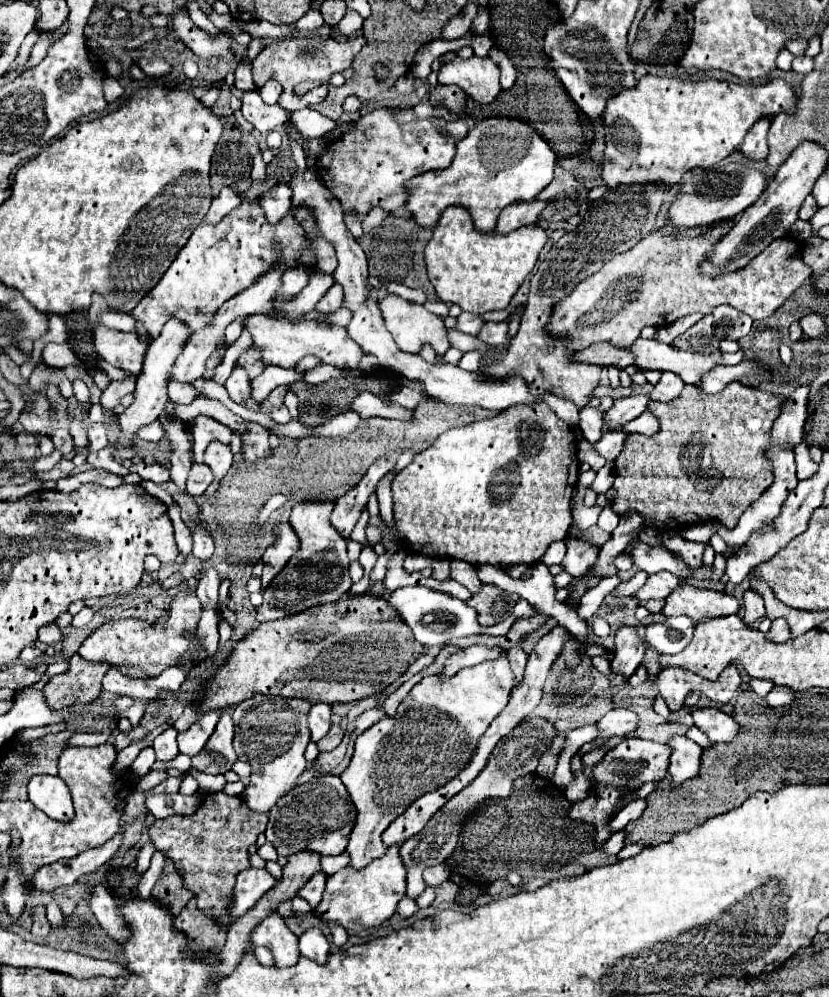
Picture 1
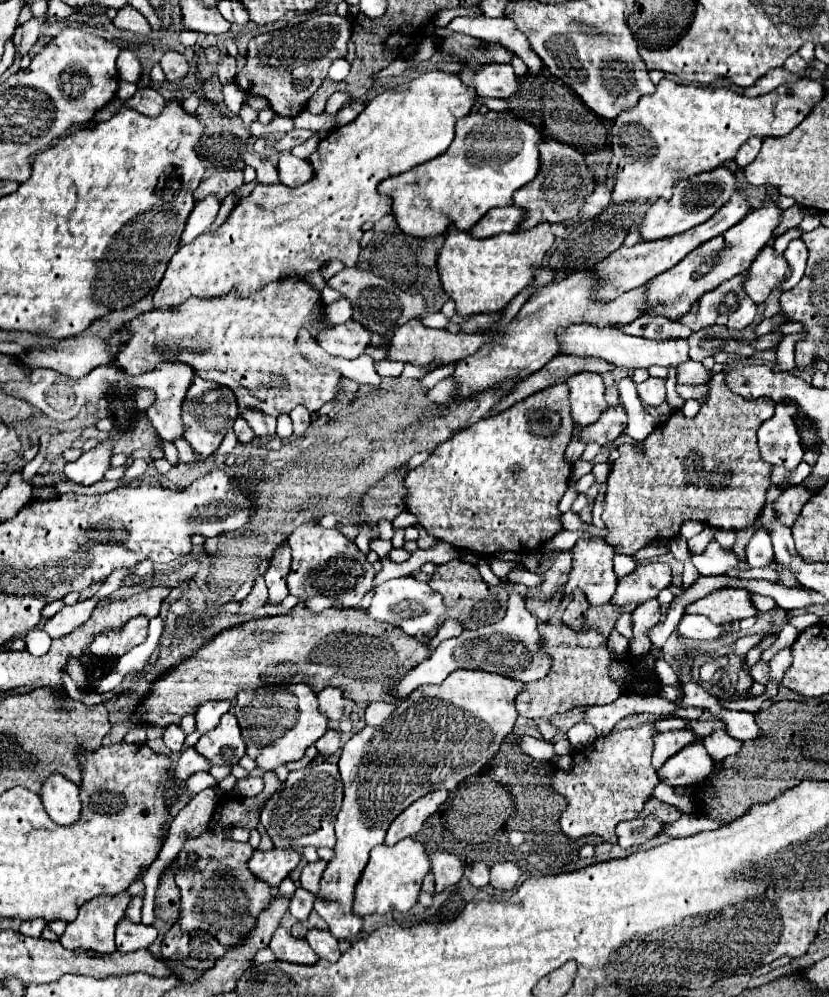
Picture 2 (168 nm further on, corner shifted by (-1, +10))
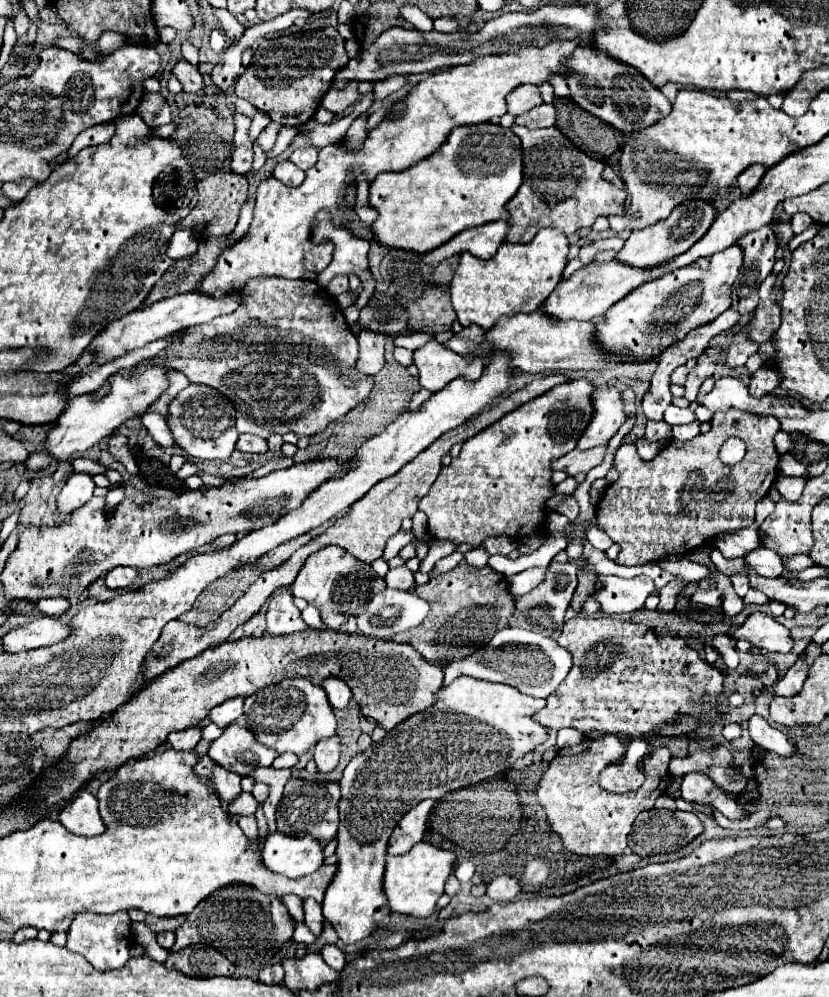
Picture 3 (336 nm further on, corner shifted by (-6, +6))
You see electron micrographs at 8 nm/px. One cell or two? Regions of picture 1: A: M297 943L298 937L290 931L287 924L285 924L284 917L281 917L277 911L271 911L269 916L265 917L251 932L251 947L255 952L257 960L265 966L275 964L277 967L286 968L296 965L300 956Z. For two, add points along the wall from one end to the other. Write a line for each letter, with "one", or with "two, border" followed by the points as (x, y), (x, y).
A: two, border (252, 947), (254, 945), (265, 946), (272, 953), (274, 963)

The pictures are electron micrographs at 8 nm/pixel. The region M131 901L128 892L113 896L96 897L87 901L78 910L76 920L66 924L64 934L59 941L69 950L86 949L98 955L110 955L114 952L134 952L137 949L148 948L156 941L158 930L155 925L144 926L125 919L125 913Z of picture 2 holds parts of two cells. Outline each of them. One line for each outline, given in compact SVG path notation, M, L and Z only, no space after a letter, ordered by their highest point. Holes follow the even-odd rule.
M121 892L113 896L96 897L87 901L78 910L76 920L66 924L64 934L59 941L64 948L69 950L86 949L98 955L110 955L117 952L115 931L118 923L125 918L131 895Z
M123 918L115 931L117 952L134 952L137 949L148 948L156 941L158 930L155 925L144 926L135 924Z

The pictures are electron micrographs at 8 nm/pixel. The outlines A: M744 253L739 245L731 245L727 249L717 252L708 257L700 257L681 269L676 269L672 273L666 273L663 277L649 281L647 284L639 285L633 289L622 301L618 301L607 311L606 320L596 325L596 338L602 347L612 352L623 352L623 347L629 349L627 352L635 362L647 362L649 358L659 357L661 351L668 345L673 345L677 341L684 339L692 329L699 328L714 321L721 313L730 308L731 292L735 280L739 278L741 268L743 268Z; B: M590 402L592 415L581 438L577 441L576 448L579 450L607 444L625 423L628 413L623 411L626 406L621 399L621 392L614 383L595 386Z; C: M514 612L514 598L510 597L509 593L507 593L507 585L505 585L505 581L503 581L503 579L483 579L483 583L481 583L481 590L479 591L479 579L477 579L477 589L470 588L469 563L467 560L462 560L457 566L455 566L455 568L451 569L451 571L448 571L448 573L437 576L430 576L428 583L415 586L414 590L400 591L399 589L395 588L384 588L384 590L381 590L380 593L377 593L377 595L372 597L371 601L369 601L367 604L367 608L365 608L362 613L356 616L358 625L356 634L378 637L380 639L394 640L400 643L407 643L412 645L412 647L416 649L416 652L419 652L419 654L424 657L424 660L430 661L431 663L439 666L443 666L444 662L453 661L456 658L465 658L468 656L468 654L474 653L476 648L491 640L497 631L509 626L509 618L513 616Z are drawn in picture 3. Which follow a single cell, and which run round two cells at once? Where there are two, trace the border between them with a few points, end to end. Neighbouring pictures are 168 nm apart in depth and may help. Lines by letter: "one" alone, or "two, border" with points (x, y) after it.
A: one
B: one
C: two, border (414, 590), (416, 594), (428, 603), (429, 609), (421, 624), (397, 633), (392, 639)

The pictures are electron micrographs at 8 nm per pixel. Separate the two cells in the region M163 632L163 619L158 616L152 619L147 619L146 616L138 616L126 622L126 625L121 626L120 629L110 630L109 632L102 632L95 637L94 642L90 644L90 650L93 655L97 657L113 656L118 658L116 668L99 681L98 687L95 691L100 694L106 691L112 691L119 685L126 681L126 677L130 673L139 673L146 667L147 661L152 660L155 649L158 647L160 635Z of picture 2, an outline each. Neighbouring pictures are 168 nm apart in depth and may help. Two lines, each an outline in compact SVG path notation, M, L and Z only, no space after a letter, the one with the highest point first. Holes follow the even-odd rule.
M146 616L134 617L120 629L102 632L98 637L95 637L94 642L90 644L90 650L97 657L119 658L145 641L148 626L149 619Z
M158 616L149 620L147 636L144 642L137 647L133 647L131 651L121 655L118 658L116 668L99 681L95 691L100 694L106 691L112 691L126 681L126 677L130 673L139 673L146 667L147 661L152 660L155 649L158 647L160 635L163 632L163 619Z

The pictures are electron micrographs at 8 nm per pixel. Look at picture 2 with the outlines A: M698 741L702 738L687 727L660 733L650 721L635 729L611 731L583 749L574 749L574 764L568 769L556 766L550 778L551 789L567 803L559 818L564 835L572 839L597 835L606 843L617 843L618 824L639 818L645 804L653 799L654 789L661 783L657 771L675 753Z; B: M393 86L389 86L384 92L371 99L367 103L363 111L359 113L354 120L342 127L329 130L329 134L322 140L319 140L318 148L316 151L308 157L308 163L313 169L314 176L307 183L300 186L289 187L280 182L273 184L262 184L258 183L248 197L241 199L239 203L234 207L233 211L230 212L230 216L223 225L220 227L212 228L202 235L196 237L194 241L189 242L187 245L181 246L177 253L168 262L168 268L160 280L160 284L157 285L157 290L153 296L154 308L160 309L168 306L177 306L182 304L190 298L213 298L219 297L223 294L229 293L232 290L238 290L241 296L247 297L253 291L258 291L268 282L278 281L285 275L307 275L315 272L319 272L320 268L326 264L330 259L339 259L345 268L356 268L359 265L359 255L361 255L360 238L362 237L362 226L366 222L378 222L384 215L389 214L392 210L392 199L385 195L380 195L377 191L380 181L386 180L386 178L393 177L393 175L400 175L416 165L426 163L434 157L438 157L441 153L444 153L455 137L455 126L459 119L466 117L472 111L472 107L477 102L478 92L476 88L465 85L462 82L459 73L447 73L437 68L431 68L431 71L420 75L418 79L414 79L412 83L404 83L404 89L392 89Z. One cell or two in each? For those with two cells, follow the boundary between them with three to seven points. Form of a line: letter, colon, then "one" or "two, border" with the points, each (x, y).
A: two, border (659, 732), (653, 737), (653, 750), (650, 758), (651, 765), (656, 771)
B: one

